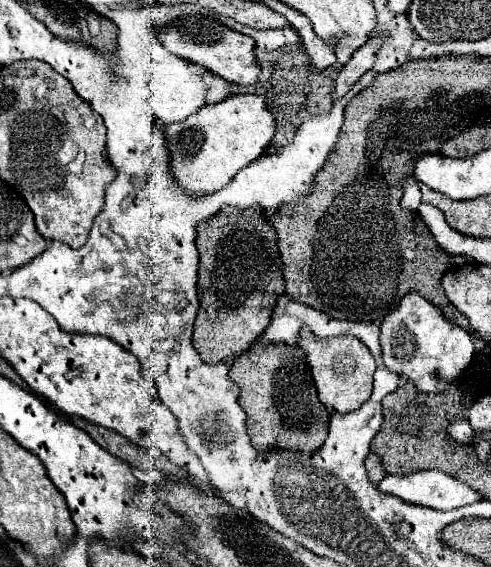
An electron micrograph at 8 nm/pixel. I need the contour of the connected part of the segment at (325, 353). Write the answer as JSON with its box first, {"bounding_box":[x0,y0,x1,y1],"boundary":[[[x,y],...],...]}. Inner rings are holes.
{"bounding_box":[298,327,376,415],"boundary":[[[306,327],[300,329],[298,347],[306,353],[306,361],[310,365],[310,373],[318,391],[318,399],[324,407],[334,409],[340,415],[356,411],[368,397],[372,395],[372,375],[376,371],[374,357],[368,353],[356,337],[330,337],[330,339],[318,339],[314,337]]]}

